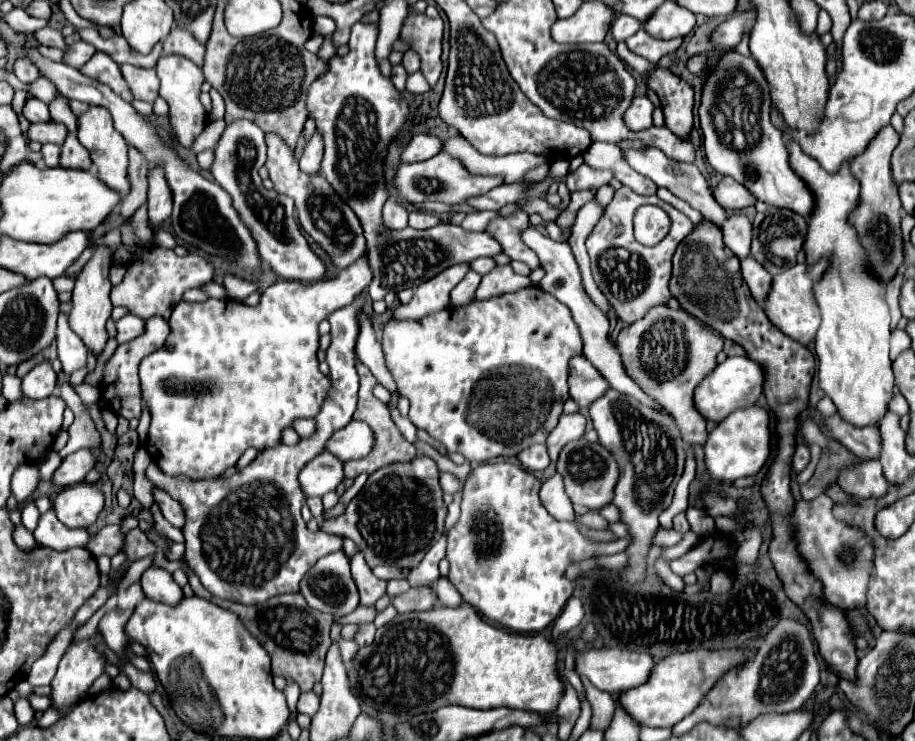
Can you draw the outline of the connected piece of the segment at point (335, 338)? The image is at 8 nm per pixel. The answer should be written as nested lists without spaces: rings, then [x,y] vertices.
[[[364,294],[358,296],[350,306],[328,316],[332,326],[332,342],[326,350],[326,362],[330,366],[330,390],[314,418],[316,432],[310,438],[300,438],[300,442],[294,446],[276,444],[266,448],[246,468],[230,478],[190,482],[184,480],[184,476],[178,476],[172,480],[170,476],[162,476],[154,462],[146,468],[146,478],[184,506],[184,558],[210,594],[218,598],[236,598],[240,604],[260,604],[272,596],[296,592],[302,576],[320,556],[342,548],[342,538],[330,536],[326,532],[306,530],[306,522],[300,516],[304,496],[300,492],[298,472],[308,460],[324,452],[328,436],[332,436],[334,430],[344,428],[356,410],[358,374],[354,368],[354,344],[358,336],[356,314],[362,310],[362,304]]]

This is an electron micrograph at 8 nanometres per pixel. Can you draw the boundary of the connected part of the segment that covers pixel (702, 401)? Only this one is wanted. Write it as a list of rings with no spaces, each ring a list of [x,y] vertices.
[[[748,356],[738,358],[726,358],[726,362],[718,364],[694,390],[694,404],[700,416],[704,416],[710,422],[724,420],[730,412],[738,408],[748,408],[756,404],[760,392],[762,392],[762,368],[760,364],[752,362]]]

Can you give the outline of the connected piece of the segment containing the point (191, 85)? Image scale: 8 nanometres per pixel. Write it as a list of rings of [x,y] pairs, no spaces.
[[[162,56],[156,64],[156,72],[160,78],[160,96],[168,102],[170,112],[168,112],[168,120],[172,124],[172,134],[176,138],[176,142],[184,148],[190,148],[194,138],[204,130],[206,126],[206,110],[200,104],[200,86],[204,82],[204,74],[200,72],[200,68],[196,68],[196,64],[192,64],[190,60],[184,60],[182,56]]]

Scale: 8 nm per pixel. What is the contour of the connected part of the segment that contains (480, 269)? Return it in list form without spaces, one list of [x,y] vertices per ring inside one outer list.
[[[476,258],[476,260],[472,260],[472,262],[470,262],[470,268],[472,268],[474,272],[478,272],[480,276],[488,274],[494,266],[496,266],[494,258]]]

